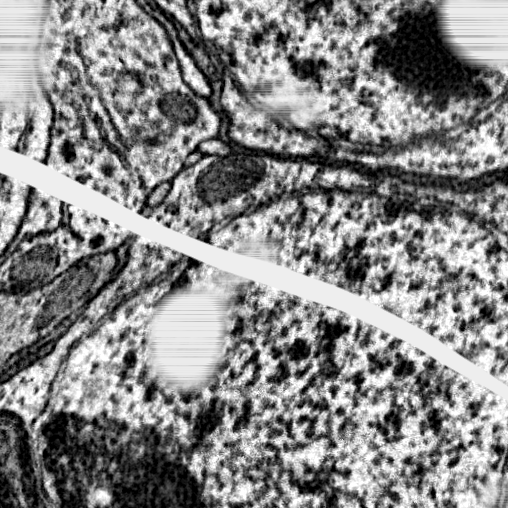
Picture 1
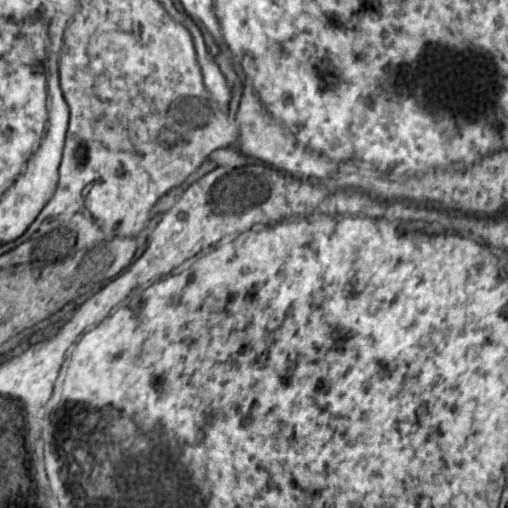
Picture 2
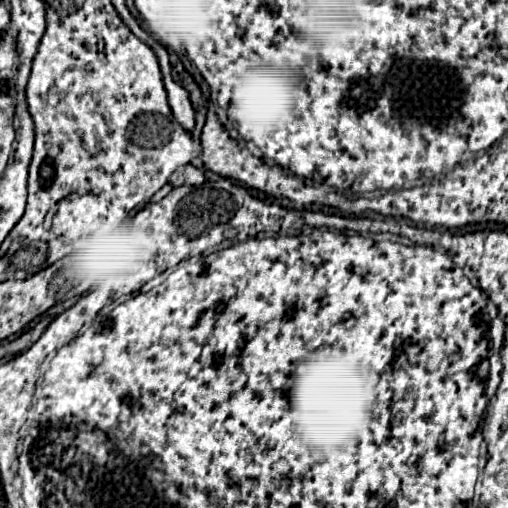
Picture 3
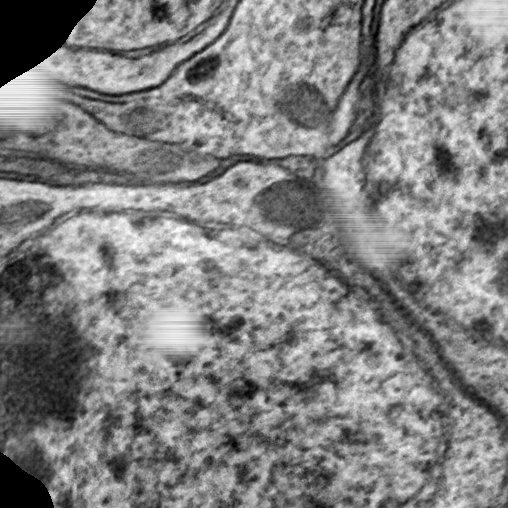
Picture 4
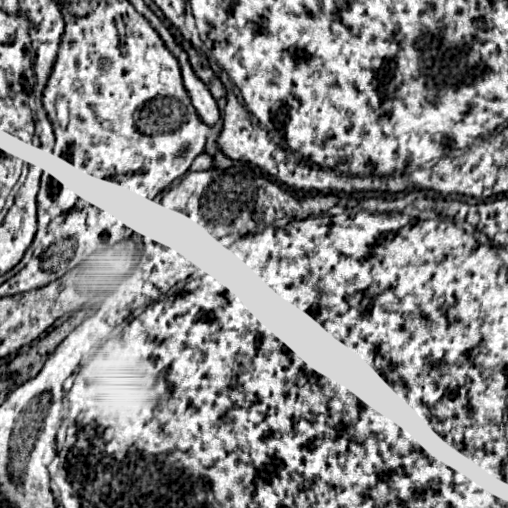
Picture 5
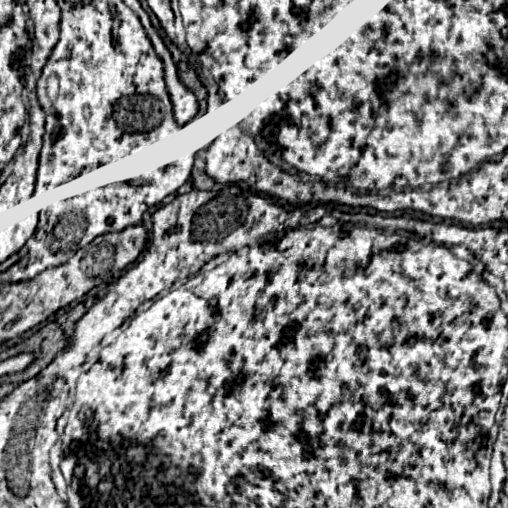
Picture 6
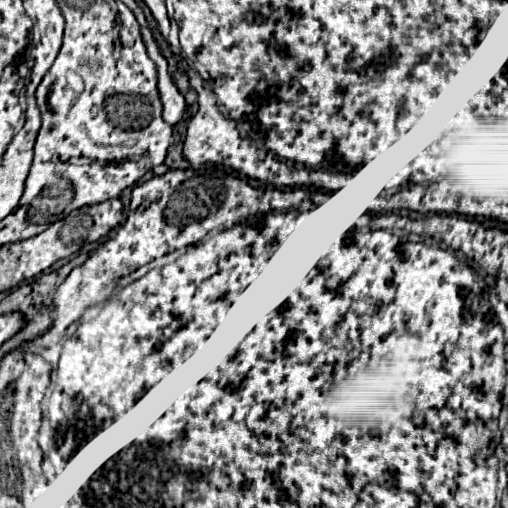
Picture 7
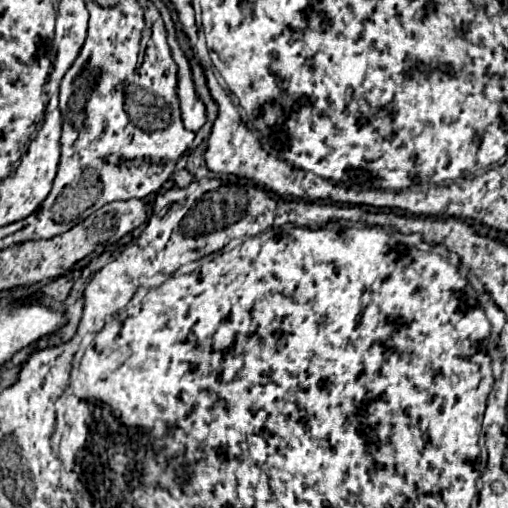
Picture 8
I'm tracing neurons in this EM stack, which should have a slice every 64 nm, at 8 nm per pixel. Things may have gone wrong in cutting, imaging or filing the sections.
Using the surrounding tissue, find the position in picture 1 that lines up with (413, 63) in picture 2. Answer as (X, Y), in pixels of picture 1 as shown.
(392, 40)

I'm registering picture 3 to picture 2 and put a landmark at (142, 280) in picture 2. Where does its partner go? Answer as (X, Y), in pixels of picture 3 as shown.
(113, 296)

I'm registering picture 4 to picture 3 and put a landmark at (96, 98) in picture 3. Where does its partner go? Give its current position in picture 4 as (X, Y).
(292, 48)

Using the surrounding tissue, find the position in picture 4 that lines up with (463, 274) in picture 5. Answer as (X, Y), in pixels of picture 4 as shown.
(401, 428)

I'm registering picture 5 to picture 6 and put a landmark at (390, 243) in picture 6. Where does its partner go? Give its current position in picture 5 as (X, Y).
(396, 227)

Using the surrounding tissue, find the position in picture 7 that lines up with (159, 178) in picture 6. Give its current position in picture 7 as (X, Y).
(140, 156)

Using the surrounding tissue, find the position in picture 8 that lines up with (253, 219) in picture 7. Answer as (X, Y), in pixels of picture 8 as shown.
(275, 229)

